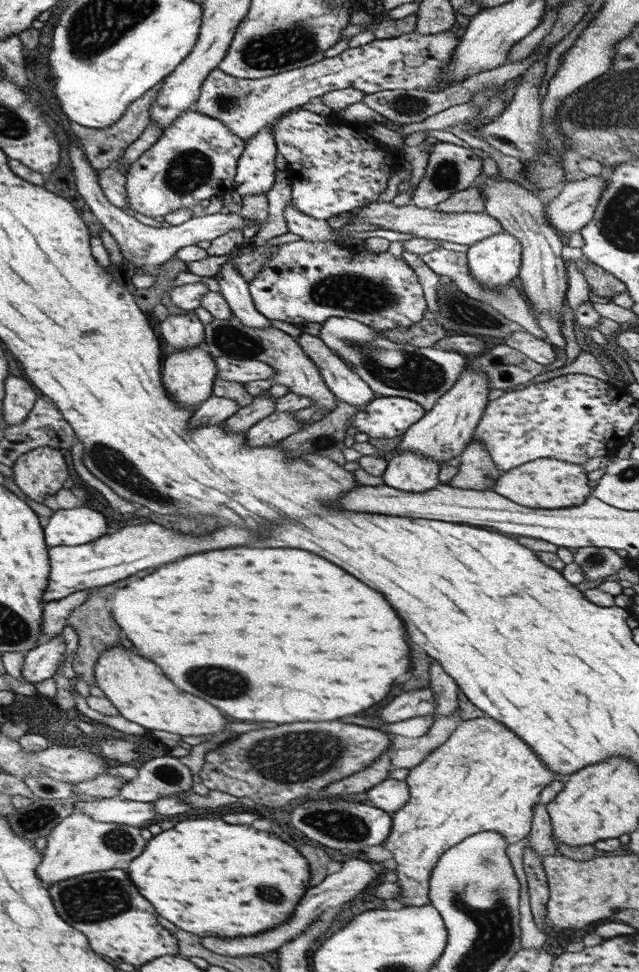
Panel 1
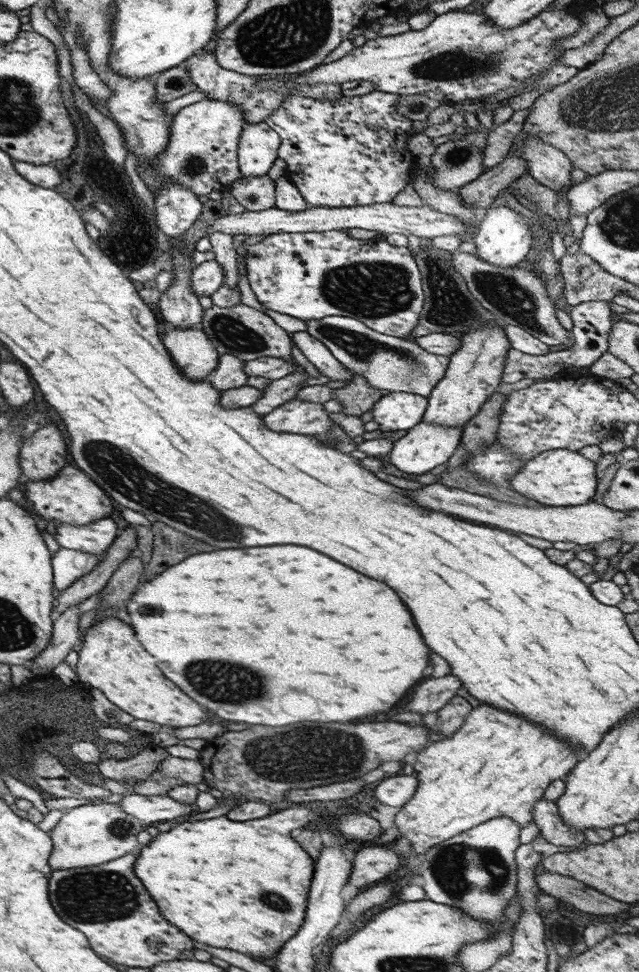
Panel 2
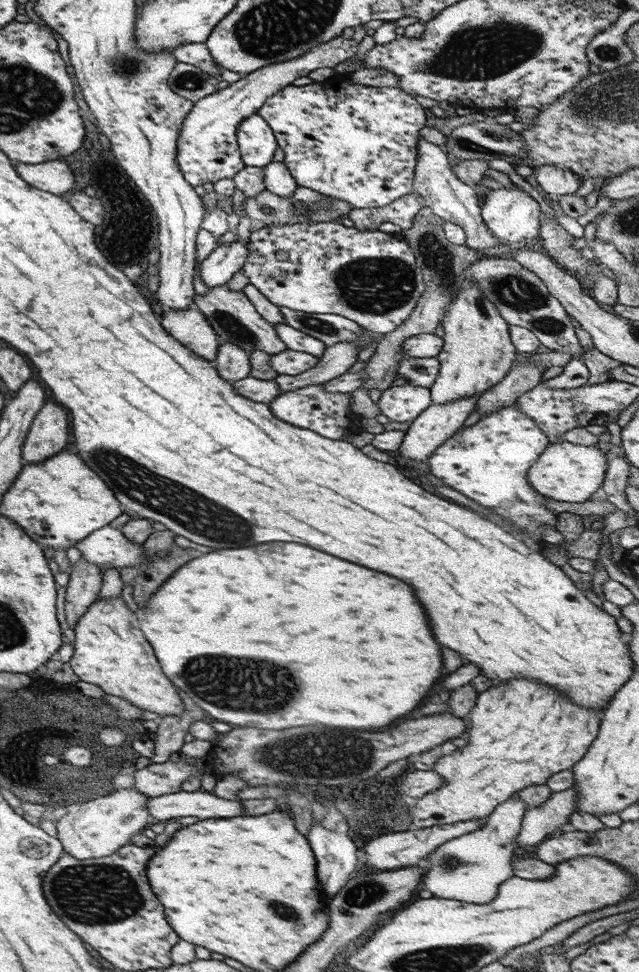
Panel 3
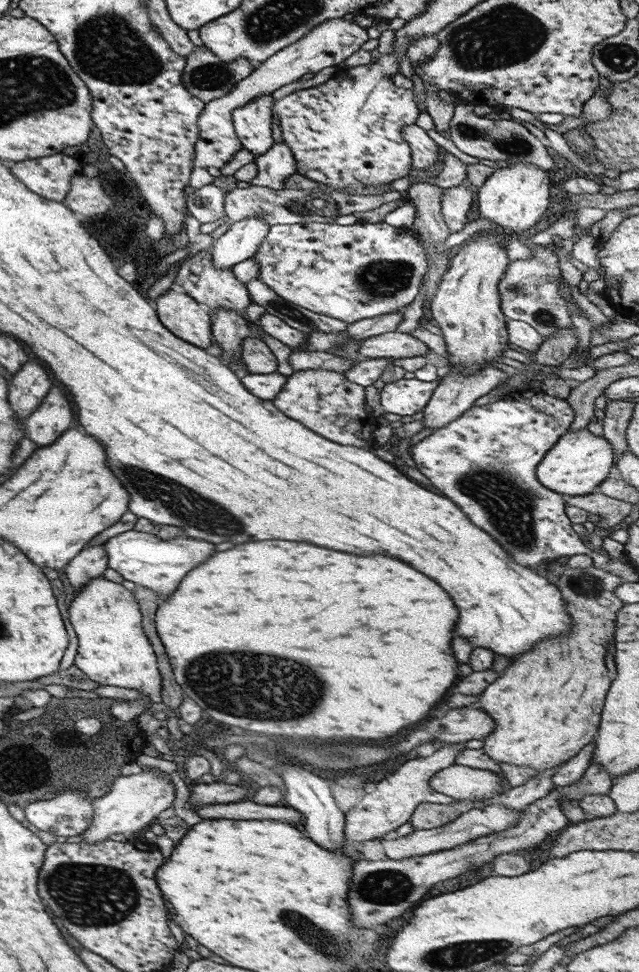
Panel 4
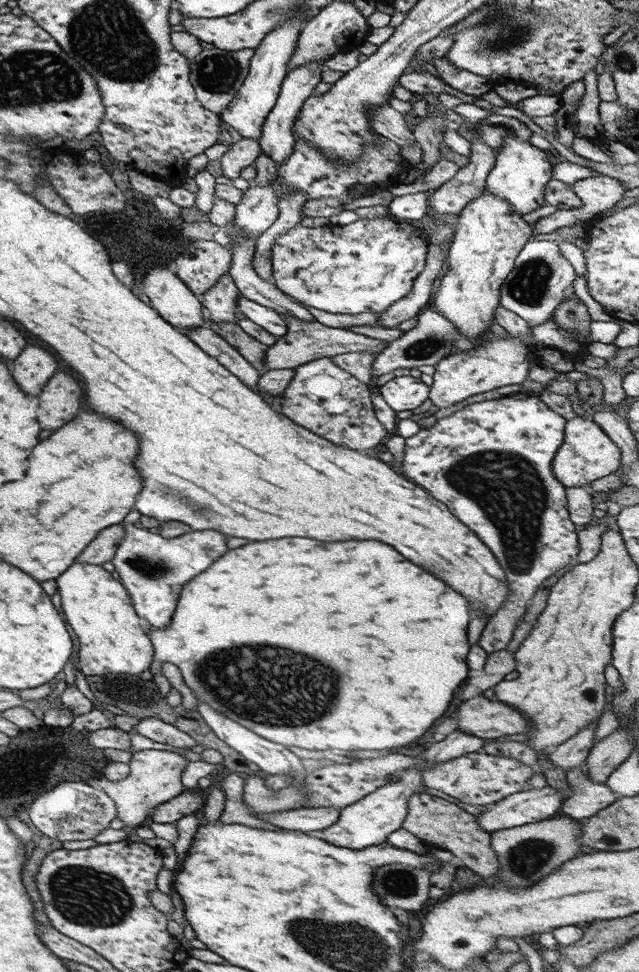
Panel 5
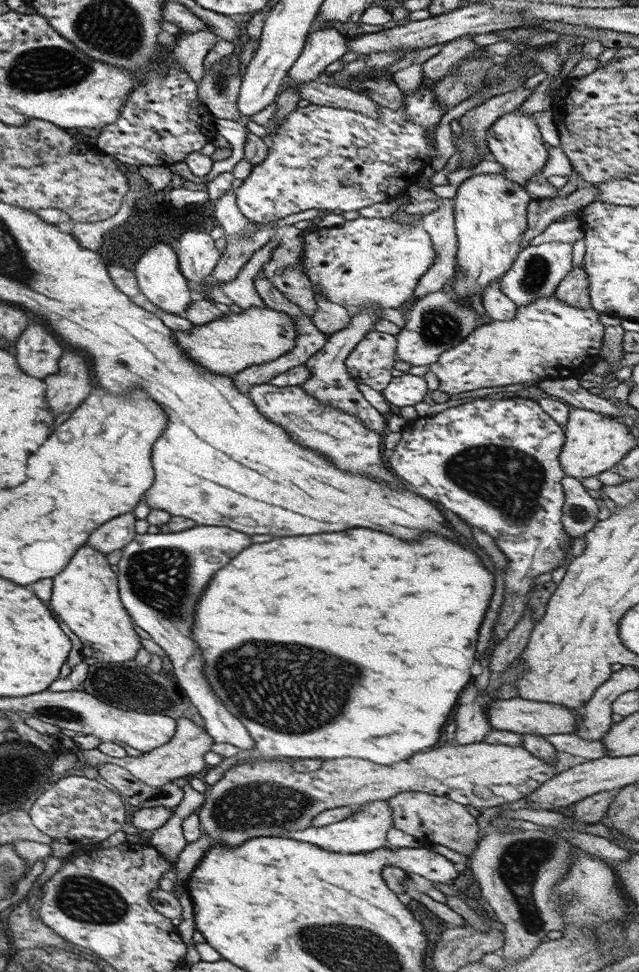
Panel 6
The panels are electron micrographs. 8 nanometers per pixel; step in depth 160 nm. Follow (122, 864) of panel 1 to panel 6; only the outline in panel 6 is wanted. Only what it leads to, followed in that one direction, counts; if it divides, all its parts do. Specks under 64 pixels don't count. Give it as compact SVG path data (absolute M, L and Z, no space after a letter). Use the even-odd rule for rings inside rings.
M177 718L175 734L173 738L166 744L155 748L153 751L142 753L139 757L124 756L115 758L108 756L96 748L91 750L79 749L72 757L80 762L85 762L92 765L103 765L105 763L115 764L121 768L125 768L137 780L141 780L143 784L158 788L163 784L169 784L175 779L185 776L201 775L206 770L203 754L211 749L213 745L211 736L207 734L204 728L195 726L193 722L189 722L187 718Z

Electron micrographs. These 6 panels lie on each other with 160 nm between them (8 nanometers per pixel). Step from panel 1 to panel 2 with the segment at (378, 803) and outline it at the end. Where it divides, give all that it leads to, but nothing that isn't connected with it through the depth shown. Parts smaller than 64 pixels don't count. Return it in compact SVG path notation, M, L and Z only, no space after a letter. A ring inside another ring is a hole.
M401 773L391 778L385 778L373 790L373 796L381 804L387 806L403 806L417 788L417 778L415 776L405 776Z

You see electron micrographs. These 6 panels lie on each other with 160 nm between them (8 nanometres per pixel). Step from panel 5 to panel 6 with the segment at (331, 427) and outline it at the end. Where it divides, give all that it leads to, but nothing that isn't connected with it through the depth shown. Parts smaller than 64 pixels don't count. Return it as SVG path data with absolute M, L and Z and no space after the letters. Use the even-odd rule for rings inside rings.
M362 306L363 310L355 313L350 317L349 323L344 328L331 333L326 343L321 347L320 351L312 354L305 362L304 366L309 372L309 378L302 382L301 388L318 403L333 407L341 412L352 414L357 417L366 429L383 434L385 432L386 420L383 419L381 413L371 407L367 400L357 390L356 383L351 379L344 366L344 360L353 350L353 347L374 328L374 322L378 321L375 312L381 311L380 306Z

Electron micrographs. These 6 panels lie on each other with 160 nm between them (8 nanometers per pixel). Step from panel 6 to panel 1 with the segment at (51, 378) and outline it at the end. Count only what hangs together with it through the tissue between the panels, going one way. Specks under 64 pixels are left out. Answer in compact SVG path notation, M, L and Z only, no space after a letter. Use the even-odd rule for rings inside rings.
M50 446L37 447L14 460L11 466L14 483L19 490L38 504L48 494L68 484L63 454Z

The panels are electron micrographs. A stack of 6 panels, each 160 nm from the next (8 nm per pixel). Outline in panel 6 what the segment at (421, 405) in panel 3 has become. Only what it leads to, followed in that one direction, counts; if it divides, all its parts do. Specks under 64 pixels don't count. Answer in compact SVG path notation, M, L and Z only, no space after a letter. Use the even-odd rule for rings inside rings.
M404 373L397 378L391 378L381 393L389 404L400 408L421 402L426 390L425 380L422 377Z

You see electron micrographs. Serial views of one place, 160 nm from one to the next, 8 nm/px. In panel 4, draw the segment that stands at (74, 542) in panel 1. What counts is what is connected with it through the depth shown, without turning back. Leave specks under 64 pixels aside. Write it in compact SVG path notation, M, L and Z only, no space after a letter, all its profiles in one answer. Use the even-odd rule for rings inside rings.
M127 530L108 538L104 543L108 567L121 575L121 578L133 582L137 586L144 586L153 590L157 598L163 600L177 588L177 582L197 564L207 560L215 550L205 540L183 538L179 536L170 539L160 539L155 533L142 533Z

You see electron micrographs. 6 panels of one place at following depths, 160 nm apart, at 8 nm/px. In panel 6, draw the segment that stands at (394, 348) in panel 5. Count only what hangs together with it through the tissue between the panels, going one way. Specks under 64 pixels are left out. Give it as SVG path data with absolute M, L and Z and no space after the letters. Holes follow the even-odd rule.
M437 290L417 298L406 310L405 322L396 338L395 360L412 366L429 366L444 350L457 346L474 328L479 327L481 318L468 304L453 300L450 294Z

